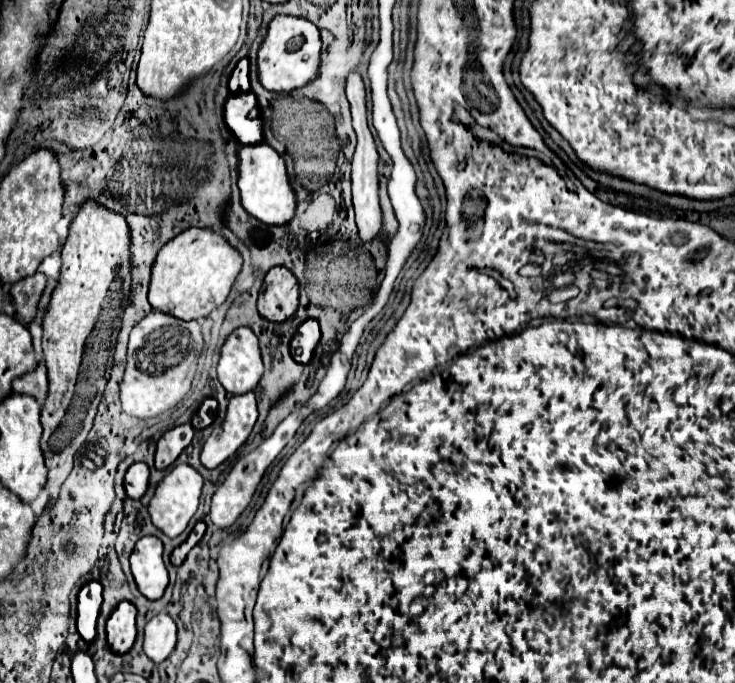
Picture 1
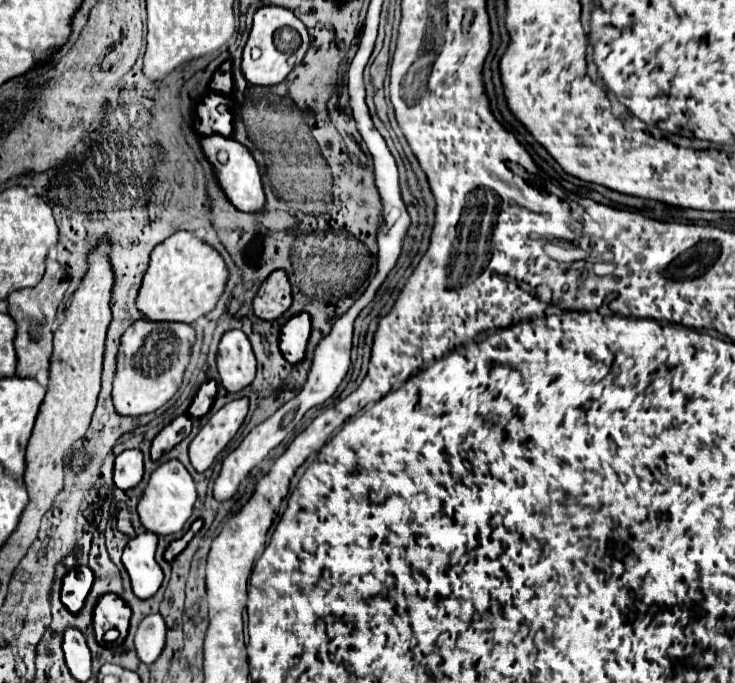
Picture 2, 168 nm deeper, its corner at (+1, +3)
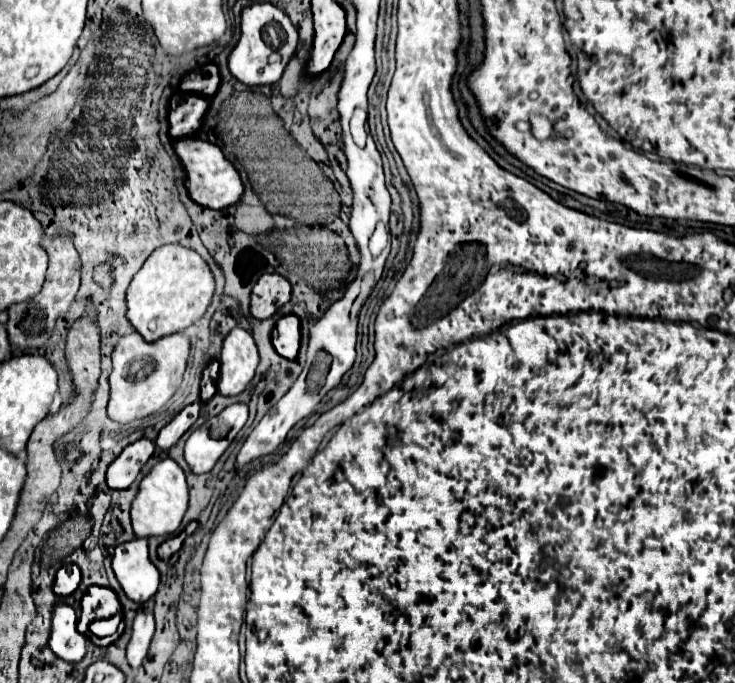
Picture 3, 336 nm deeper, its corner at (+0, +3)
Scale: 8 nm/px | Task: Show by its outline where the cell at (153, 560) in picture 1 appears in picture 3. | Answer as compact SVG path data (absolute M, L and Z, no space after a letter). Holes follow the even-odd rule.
M146 538L118 544L114 550L112 568L122 590L134 602L148 602L160 586L160 572L148 556Z

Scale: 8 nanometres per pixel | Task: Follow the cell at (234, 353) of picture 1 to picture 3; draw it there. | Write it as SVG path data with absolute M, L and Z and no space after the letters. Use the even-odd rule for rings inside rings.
M234 328L222 344L220 354L220 380L218 392L224 396L236 396L246 390L254 378L258 366L258 348L250 332Z

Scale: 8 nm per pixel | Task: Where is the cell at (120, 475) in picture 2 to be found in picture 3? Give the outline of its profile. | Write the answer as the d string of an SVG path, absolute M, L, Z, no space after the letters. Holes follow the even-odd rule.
M142 438L134 444L128 444L120 456L108 466L106 472L106 482L110 488L116 490L124 490L130 488L132 482L136 480L136 476L140 474L142 466L146 464L146 460L152 456L154 452L154 442Z

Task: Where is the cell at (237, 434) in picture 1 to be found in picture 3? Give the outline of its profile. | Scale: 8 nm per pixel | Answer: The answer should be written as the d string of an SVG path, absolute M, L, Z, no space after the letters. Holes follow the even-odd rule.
M230 404L218 416L208 418L186 440L184 458L194 474L210 472L216 460L224 454L236 434L248 420L246 404Z

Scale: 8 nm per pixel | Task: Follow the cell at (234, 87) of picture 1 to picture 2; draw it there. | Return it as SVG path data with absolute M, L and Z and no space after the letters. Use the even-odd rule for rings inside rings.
M219 66L217 72L213 74L209 88L215 92L223 92L225 96L233 90L233 76L231 76L231 68L229 66Z

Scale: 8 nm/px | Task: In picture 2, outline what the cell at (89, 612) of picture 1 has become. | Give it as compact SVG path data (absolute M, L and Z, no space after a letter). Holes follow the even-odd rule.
M75 566L63 576L61 602L69 608L69 612L77 614L83 608L91 584L93 584L93 572L89 570L89 566Z

